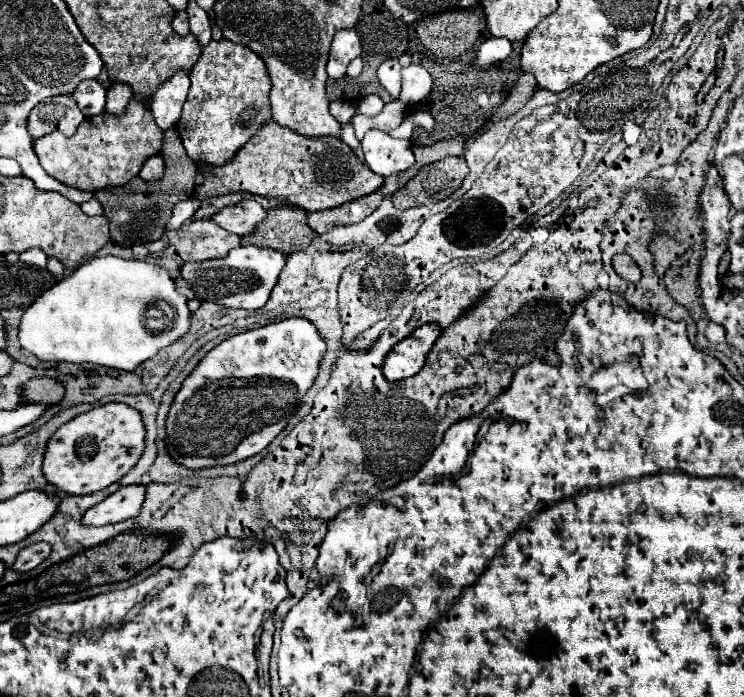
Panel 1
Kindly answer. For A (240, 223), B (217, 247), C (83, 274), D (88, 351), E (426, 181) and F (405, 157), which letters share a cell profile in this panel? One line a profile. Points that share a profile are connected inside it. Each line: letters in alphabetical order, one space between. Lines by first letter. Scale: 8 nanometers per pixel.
A
B
C D
E
F

